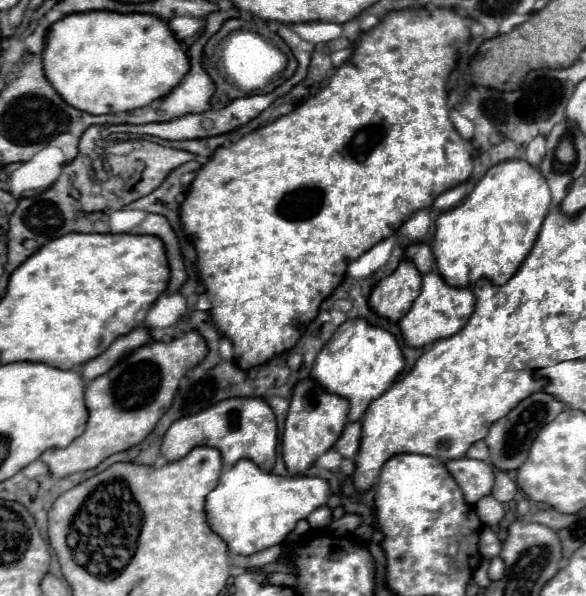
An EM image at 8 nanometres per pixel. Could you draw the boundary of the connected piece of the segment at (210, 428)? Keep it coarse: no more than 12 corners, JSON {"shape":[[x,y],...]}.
{"shape":[[230,398],[176,420],[160,452],[196,446],[272,468],[278,432],[262,398]]}

